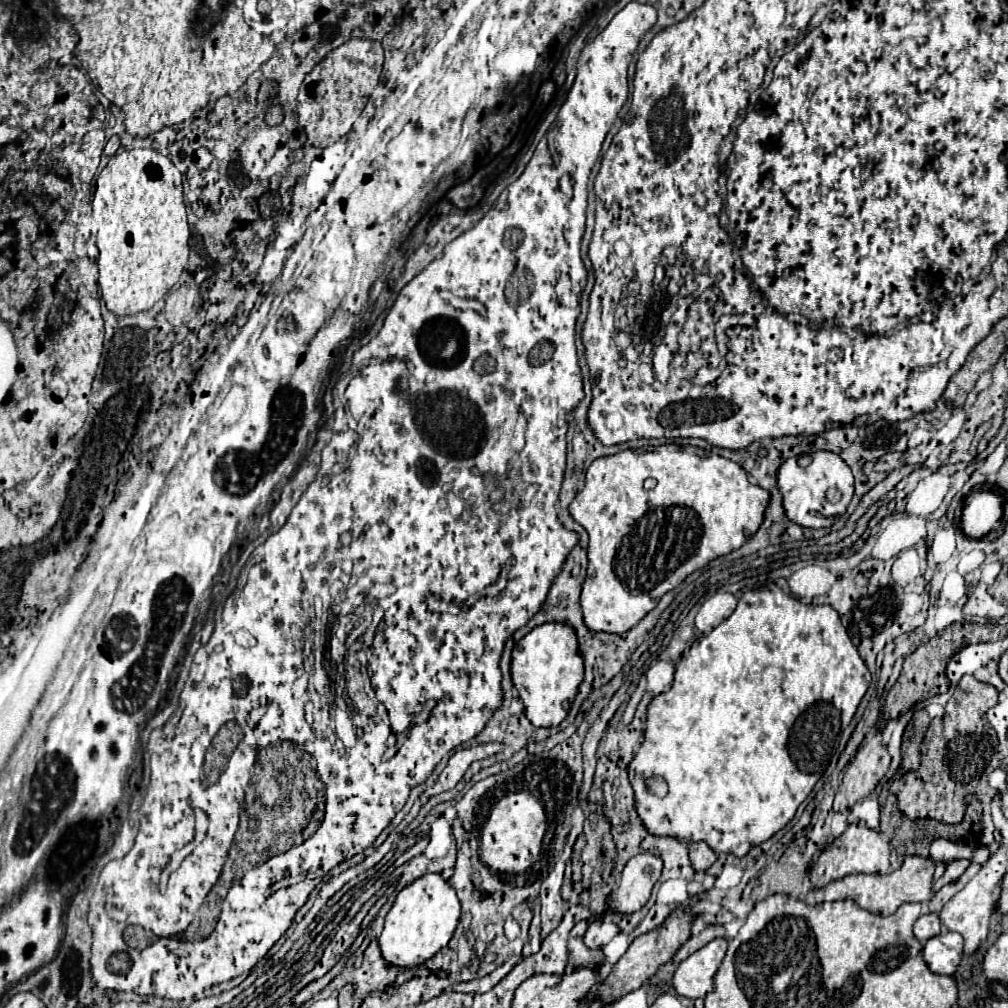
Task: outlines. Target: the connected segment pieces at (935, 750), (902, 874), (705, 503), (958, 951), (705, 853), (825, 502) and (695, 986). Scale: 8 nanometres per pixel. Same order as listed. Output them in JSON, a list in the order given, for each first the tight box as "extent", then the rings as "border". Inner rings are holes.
[{"extent":[891,674,999,824],"border":[[[969,674],[961,678],[953,696],[945,704],[945,714],[931,720],[921,742],[919,770],[903,774],[893,782],[891,792],[899,800],[899,808],[909,818],[935,818],[945,824],[959,824],[965,814],[965,794],[977,794],[983,804],[999,792],[989,786],[989,774],[999,768],[997,734],[987,722],[987,710],[997,704],[997,690],[979,682]]]},{"extent":[805,856,935,916],"border":[[[907,856],[903,866],[891,874],[851,874],[851,876],[845,876],[841,880],[829,882],[827,886],[821,889],[810,891],[805,901],[810,905],[815,905],[825,900],[835,902],[835,900],[851,898],[863,910],[869,910],[869,912],[881,914],[881,916],[889,916],[905,902],[925,902],[931,898],[933,870],[935,870],[935,862],[931,858]]]},{"extent":[569,444,771,634],"border":[[[665,444],[659,448],[645,448],[645,450],[623,450],[619,454],[613,456],[603,456],[593,460],[593,464],[587,468],[587,478],[585,478],[585,488],[575,496],[575,500],[569,506],[571,516],[587,530],[589,534],[589,566],[587,566],[587,578],[583,582],[583,592],[581,592],[581,610],[583,610],[583,618],[589,630],[593,632],[615,632],[615,634],[623,634],[627,630],[631,630],[633,626],[637,626],[643,616],[647,612],[651,612],[657,602],[661,600],[663,594],[667,594],[669,590],[677,588],[689,574],[693,574],[695,570],[703,568],[707,562],[725,556],[737,548],[741,548],[761,526],[763,522],[763,514],[767,508],[767,502],[771,500],[771,496],[767,494],[767,490],[763,490],[757,484],[751,484],[747,480],[747,472],[735,464],[733,460],[727,460],[719,454],[709,454],[703,448],[697,446],[675,446],[675,444]],[[647,478],[655,478],[657,486],[653,490],[645,490],[643,482]]]},{"extent":[923,932,963,976],"border":[[[943,932],[923,946],[923,960],[935,974],[953,976],[963,958],[963,938],[959,932]]]},{"extent":[689,842,717,872],"border":[[[705,842],[689,844],[689,858],[695,872],[707,872],[707,868],[717,860],[715,852]]]},{"extent":[777,452,855,528],"border":[[[813,452],[811,462],[807,466],[801,466],[799,458],[789,458],[781,464],[777,482],[783,494],[783,508],[799,526],[805,528],[829,528],[837,516],[841,516],[855,492],[855,478],[851,468],[839,458],[839,454],[833,452]],[[831,492],[835,496],[831,496]]]},{"extent":[673,938,727,1000],"border":[[[715,938],[707,946],[685,958],[673,974],[673,988],[677,990],[677,994],[691,1000],[709,994],[713,990],[713,976],[723,962],[725,952],[727,940]]]}]

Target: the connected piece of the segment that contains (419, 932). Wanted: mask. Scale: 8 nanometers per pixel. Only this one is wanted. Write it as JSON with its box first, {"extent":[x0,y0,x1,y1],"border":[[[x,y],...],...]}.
{"extent":[379,874,459,968],"border":[[[425,874],[417,878],[413,884],[409,884],[397,894],[391,910],[385,916],[385,926],[379,936],[383,960],[399,968],[421,966],[423,962],[433,958],[443,946],[447,946],[447,942],[453,938],[459,914],[459,898],[441,874]]]}

